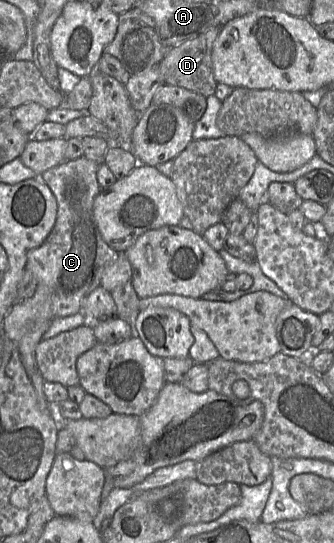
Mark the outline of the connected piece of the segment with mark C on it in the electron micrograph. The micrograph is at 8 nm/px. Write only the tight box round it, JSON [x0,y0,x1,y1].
[16,156,119,377]

